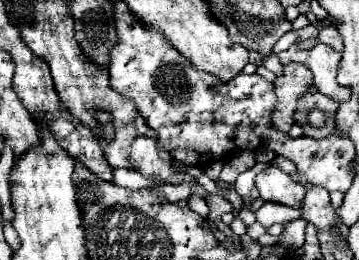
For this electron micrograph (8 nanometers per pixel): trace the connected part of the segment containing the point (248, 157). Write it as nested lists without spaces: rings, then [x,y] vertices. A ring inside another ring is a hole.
[[[235,153],[233,157],[229,157],[229,159],[225,161],[219,179],[221,179],[223,183],[227,183],[227,185],[233,185],[235,179],[237,179],[237,175],[243,173],[243,171],[247,171],[247,169],[253,167],[253,165],[255,165],[255,157],[253,157],[251,153]]]

